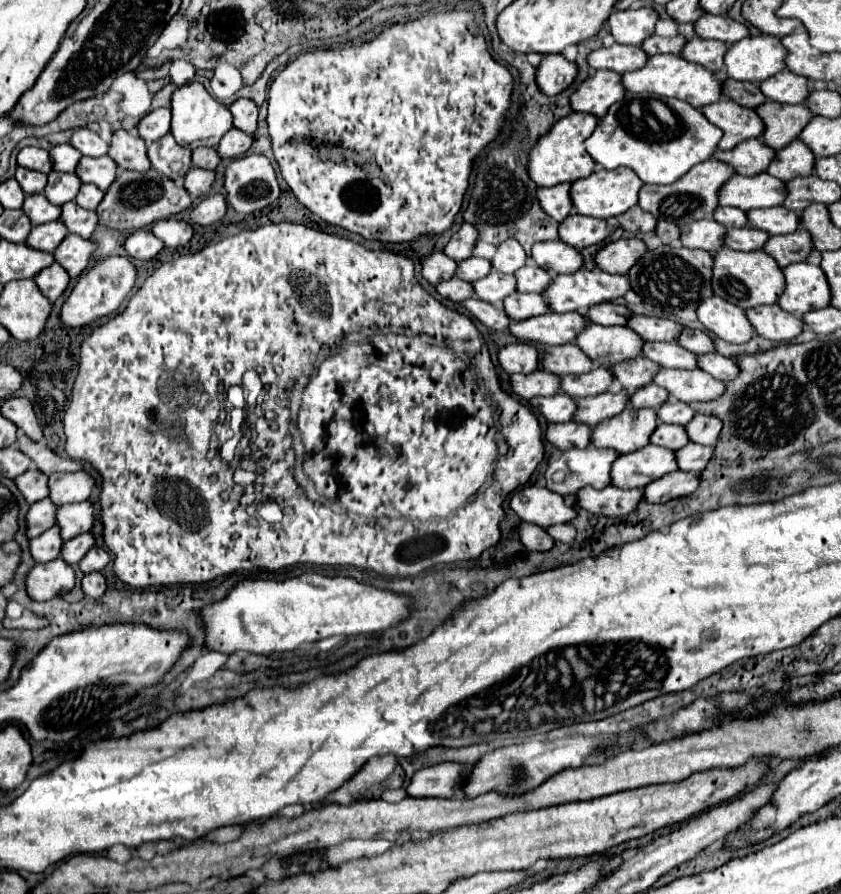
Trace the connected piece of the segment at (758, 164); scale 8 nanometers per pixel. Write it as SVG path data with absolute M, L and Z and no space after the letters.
M756 138L756 140L742 142L740 146L736 146L736 150L730 150L730 152L718 150L714 156L734 166L734 170L740 176L756 176L760 172L766 172L776 152L764 142L760 142L760 138Z

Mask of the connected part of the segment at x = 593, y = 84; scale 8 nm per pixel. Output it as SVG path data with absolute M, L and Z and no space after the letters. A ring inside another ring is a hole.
M598 70L594 76L584 80L572 94L572 108L576 112L588 112L598 118L604 118L608 108L614 102L620 102L624 94L626 90L620 74L612 70Z

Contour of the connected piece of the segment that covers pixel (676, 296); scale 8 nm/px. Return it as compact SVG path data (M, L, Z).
M660 244L650 248L636 266L628 272L632 290L638 292L646 306L660 308L660 316L678 316L682 310L696 310L700 302L714 296L712 290L712 254L704 250L688 250L688 248L672 248Z

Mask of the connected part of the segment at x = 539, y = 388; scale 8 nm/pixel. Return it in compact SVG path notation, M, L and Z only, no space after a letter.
M538 368L532 374L512 374L510 382L516 394L520 394L524 400L532 400L534 396L552 396L560 392L562 378Z

